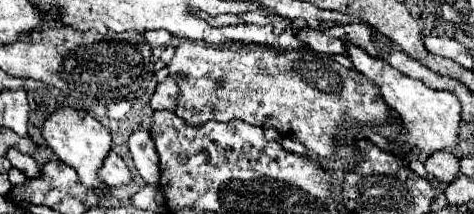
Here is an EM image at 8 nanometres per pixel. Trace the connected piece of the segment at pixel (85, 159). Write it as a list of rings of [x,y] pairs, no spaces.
[[[64,107],[64,109],[58,109],[46,123],[44,123],[44,129],[42,129],[42,137],[46,139],[48,147],[56,153],[56,157],[70,165],[72,169],[76,169],[76,173],[80,175],[80,181],[84,185],[88,185],[90,189],[96,189],[100,191],[104,197],[110,195],[110,187],[100,179],[98,175],[98,169],[102,167],[106,155],[110,153],[110,143],[112,143],[112,137],[110,137],[110,131],[98,123],[92,115],[88,115],[86,111],[78,111],[78,109],[72,109],[72,107]]]

